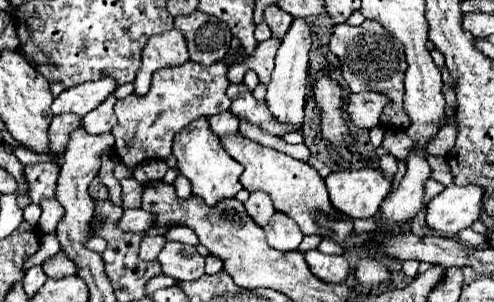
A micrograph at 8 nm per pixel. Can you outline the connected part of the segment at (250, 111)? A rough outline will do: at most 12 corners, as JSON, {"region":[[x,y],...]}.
{"region":[[243,83],[229,85],[231,113],[265,133],[285,135],[293,125],[273,119]]}

